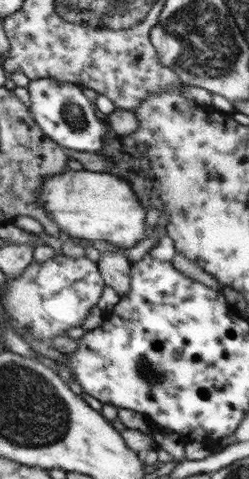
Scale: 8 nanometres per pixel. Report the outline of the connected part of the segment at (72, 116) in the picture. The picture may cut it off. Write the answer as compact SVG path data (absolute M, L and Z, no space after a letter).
M36 79L27 86L30 93L29 112L42 132L66 150L99 152L112 133L97 107L84 95L80 85L56 79Z

